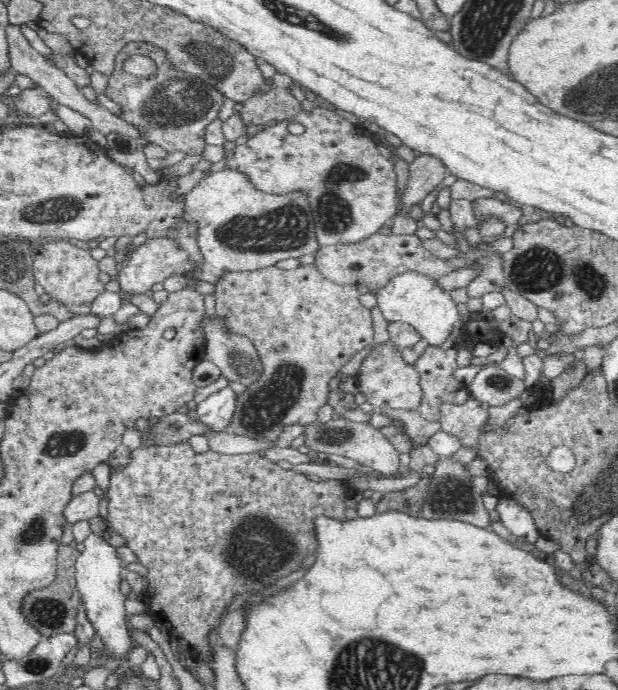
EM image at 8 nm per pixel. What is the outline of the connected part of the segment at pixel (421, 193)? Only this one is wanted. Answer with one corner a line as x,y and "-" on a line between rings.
426,152
415,153
414,160
408,164
408,184
403,194
408,213
411,206
420,205
427,194
440,188
440,183
448,173
442,158

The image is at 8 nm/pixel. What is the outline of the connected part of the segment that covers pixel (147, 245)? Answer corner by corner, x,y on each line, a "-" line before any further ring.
147,240
142,242
140,246
133,250
129,260
124,262
118,269
119,284
118,288
113,288
118,294
122,306
127,306
127,303
134,296
145,294
151,289
154,283
162,282
164,278
168,278
170,273
178,273
184,267
190,267
185,261
185,254
176,248
171,242
166,240

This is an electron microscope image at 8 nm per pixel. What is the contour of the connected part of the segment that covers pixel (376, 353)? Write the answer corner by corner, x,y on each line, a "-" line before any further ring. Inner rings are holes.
389,343
377,345
362,361
359,370
359,390
374,408
385,406
402,410
416,409
423,393
415,367
404,362
400,353
393,352

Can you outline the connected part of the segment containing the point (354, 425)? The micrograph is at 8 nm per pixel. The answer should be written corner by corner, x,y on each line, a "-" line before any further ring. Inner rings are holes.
334,414
330,420
317,423
315,426
310,425
306,429
305,445
310,451
318,451
322,454
334,454
336,456
348,457
350,463
361,463
368,465
374,470
384,473
391,477
397,472
399,463
399,453
394,444
388,440
386,434
382,434
380,428
372,426
370,422
356,422
349,419
340,418

